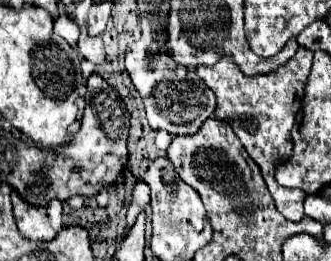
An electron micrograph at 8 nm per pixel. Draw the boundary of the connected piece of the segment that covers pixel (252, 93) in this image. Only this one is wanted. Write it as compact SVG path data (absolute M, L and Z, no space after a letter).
M300 47L298 53L278 71L256 77L246 77L240 71L240 67L232 63L230 57L222 57L212 67L198 67L198 77L216 93L218 99L216 117L222 119L222 113L228 117L228 123L236 131L236 137L240 139L242 147L262 169L264 181L276 203L276 209L288 221L296 221L296 223L302 221L304 217L302 205L306 195L304 191L288 191L286 187L280 187L276 179L272 179L272 171L276 171L276 163L280 163L280 159L288 157L288 151L292 151L290 131L294 127L294 119L300 109L300 99L302 99L304 83L308 79L308 71L312 67L312 57L314 53L310 49Z

